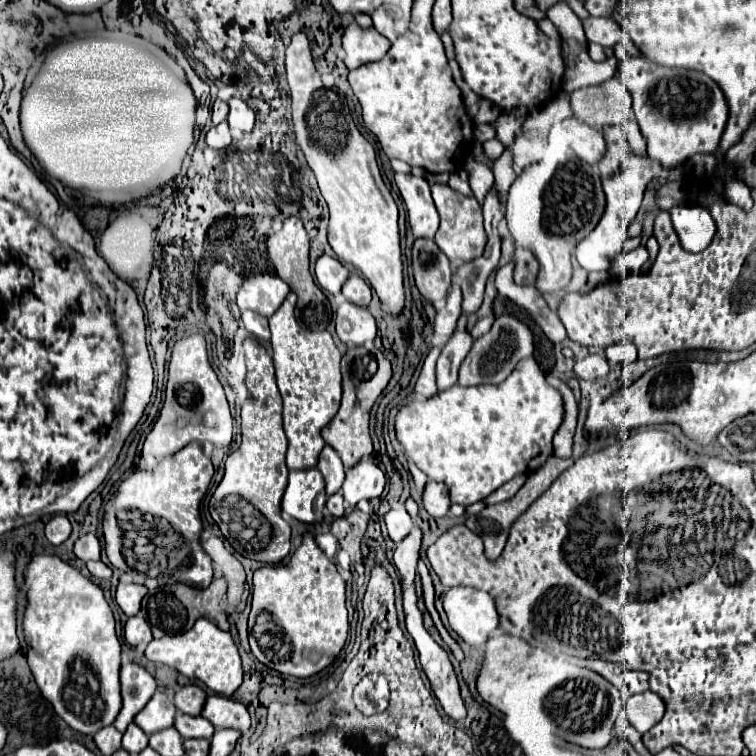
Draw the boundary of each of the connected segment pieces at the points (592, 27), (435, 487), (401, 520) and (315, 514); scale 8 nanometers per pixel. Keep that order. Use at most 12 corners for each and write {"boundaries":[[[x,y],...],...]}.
{"boundaries":[[[611,17],[583,21],[587,39],[601,47],[615,47],[625,37]],[[427,481],[423,507],[433,517],[445,517],[451,507],[443,483]],[[405,507],[385,515],[393,543],[401,543],[413,529],[413,519]],[[319,469],[289,471],[281,503],[303,523],[321,523],[325,481]]]}

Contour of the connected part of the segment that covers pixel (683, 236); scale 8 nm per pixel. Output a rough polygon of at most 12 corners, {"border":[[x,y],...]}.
{"border":[[675,203],[669,215],[685,251],[701,253],[716,225],[705,207]]}

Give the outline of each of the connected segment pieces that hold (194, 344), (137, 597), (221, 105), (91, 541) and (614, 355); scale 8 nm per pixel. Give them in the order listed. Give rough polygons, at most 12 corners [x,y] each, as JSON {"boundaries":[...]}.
{"boundaries":[[[203,335],[175,343],[143,455],[231,443]],[[119,583],[115,601],[127,617],[139,613],[143,585]],[[221,99],[211,109],[213,125],[225,121],[229,105]],[[97,533],[81,535],[75,541],[75,555],[83,561],[101,557]],[[617,343],[605,349],[611,363],[629,365],[637,359],[631,343]]]}

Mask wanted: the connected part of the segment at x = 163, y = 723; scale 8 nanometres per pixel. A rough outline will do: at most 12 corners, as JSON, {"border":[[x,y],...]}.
{"border":[[165,693],[137,713],[135,723],[153,735],[171,727],[177,707]]}

